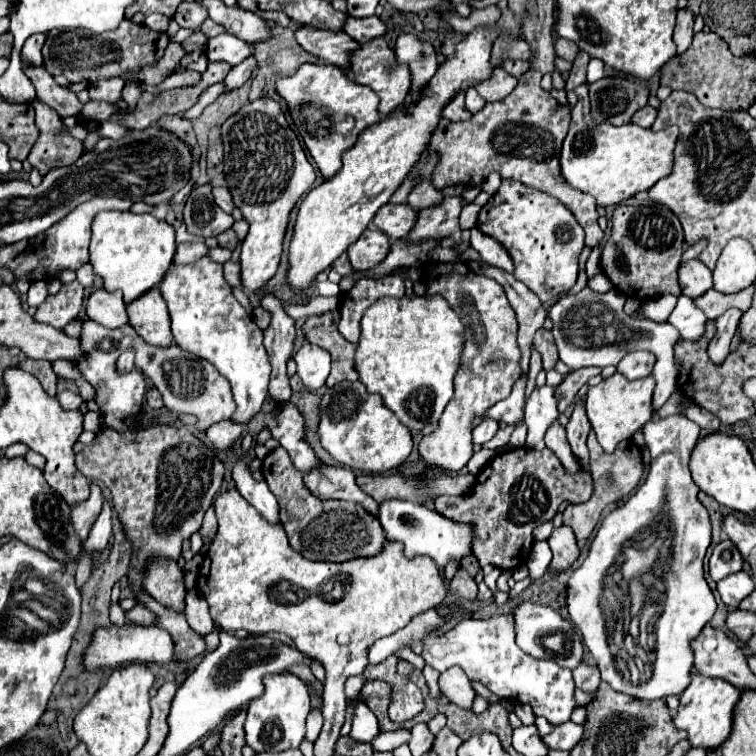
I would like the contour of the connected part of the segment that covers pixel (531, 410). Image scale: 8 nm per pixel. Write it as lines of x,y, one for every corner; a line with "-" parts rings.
553,386
535,388
525,404
525,426
527,426
527,446
533,450
543,450
543,436
547,428
557,420
557,400
553,396

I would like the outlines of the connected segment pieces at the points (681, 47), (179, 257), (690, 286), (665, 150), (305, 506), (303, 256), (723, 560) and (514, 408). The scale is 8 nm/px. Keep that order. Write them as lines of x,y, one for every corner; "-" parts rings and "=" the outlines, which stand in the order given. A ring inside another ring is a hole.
683,8
677,12
677,24
673,32
673,40
677,44
677,54
685,52
685,48
691,46
691,36
693,36
693,12
689,8
=
195,242
195,244
177,244
177,252
173,258
173,266
181,266
181,264
193,264
199,258
203,258
207,254
207,246
203,242
=
697,258
681,262
679,264
679,284
685,296
697,298
713,286
711,270
705,264
697,262
=
583,82
575,88
577,104
573,106
571,128
561,148
561,174
569,186
591,194
597,206
613,206
627,200
635,192
647,190
659,178
671,172
673,148
679,136
679,128
669,126
661,132
651,132
649,128
635,126
633,122
625,126
593,124
589,116
587,86
589,82
=
277,446
263,460
263,476
269,490
279,500
281,526
287,532
289,544
301,556
315,562
345,562
353,558
371,558
383,550
385,534
377,518
367,514
363,506
341,500
321,500
309,494
301,474
289,460
289,454
=
507,10
501,18
501,24
503,24
503,30
473,30
459,46
457,46
457,52
455,56
447,58
443,66
439,66
437,74
431,78
431,82
427,84
425,92
423,92
423,98
417,106
411,106
407,104
407,108
399,108
395,112
391,112
387,118
383,118
377,126
371,126
367,130
363,130
359,134
359,140
355,142
355,146
351,146
345,154
343,154
343,168
329,180
325,180
321,186
313,188
301,202
299,206
299,212
297,212
297,220
295,220
295,226
293,226
293,236
291,236
291,242
289,242
289,260
287,260
287,284
293,292
307,292
317,276
327,270
353,242
357,242
357,238
365,232
365,228
369,226
371,218
375,216
375,212
389,202
391,194
401,186
401,182
407,178
409,170
413,168
413,164
419,160
421,152
425,150
425,146
429,144
429,138
441,118
441,108
459,92
459,90
467,90
469,86
473,86
475,82
479,80
485,80
491,76
493,72
493,66
489,62
489,56
491,56
491,46
495,42
495,38
501,34
501,32
507,32
507,34
513,34
513,36
519,36
521,38
521,26
519,22
515,20
515,16
=
731,540
719,542
709,558
709,574
715,582
733,572
739,572
741,566
743,566
743,558
=
519,378
513,386
513,392
509,394
509,398
497,402
495,406
491,406
483,416
476,417
473,420
473,426
477,426
485,418
493,418
493,420
507,422
507,424
515,424
517,420
523,418
523,396
525,396
525,380
527,378

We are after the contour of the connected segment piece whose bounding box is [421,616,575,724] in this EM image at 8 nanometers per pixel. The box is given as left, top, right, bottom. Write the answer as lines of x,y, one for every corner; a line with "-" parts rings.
493,616
487,620
467,618
459,622
455,630
449,630
441,636
427,636
423,640
421,658
439,672
451,666
461,666
469,680
481,682
499,698
531,704
537,716
545,716
553,724
567,722
571,710
575,708
571,672
557,666
557,662
539,660
525,654
515,644
513,616

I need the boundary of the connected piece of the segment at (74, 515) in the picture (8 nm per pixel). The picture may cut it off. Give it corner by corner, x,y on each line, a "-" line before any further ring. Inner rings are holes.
91,484
91,496
87,500
71,506
71,522
73,522
75,534
81,540
81,556
85,554
85,540
101,512
101,508
103,508
103,494
101,494
99,486
95,486
95,484

